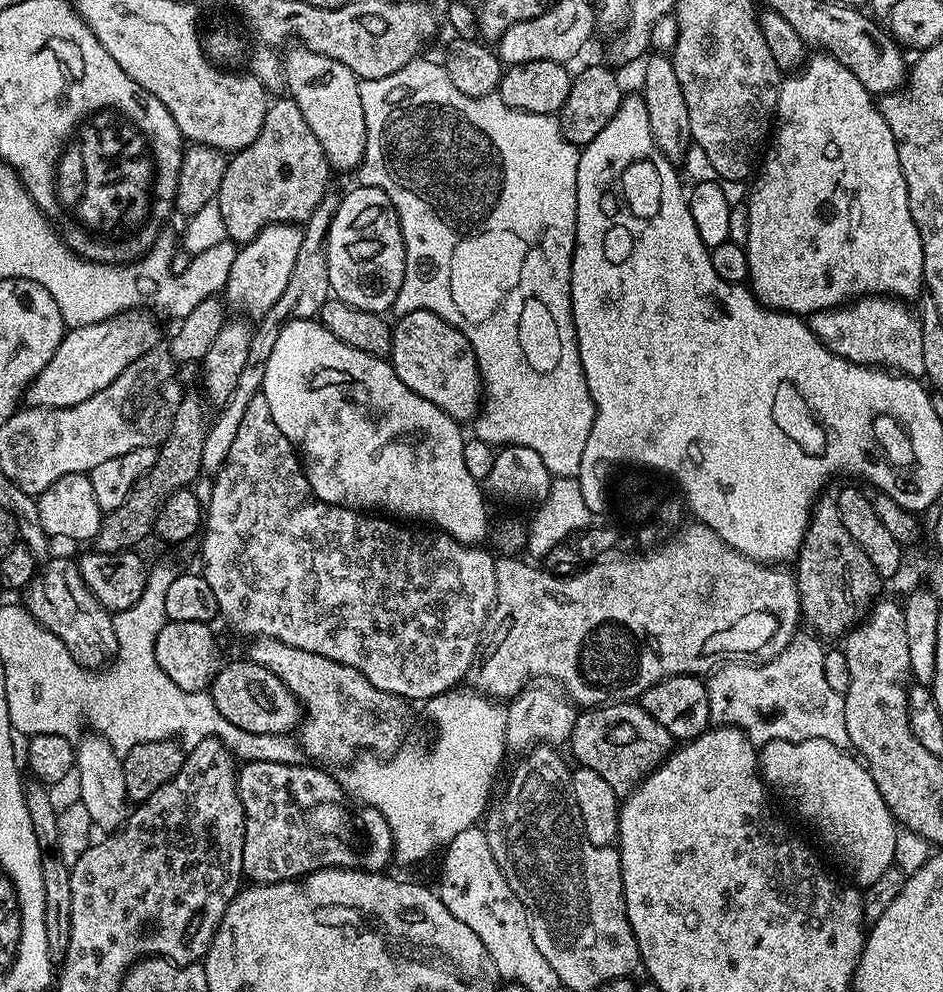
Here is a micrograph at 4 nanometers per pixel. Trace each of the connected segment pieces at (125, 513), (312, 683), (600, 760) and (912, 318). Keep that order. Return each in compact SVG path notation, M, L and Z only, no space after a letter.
M185 395L175 405L172 417L172 429L163 444L159 445L156 465L130 490L126 502L118 510L107 513L100 521L100 529L94 541L97 552L131 552L139 549L139 544L149 535L153 535L156 519L170 494L195 485L195 480L202 476L202 448L208 437L209 421L204 420L204 408L201 397Z
M261 637L249 644L252 645L246 652L247 659L282 678L300 702L302 719L298 725L298 743L305 757L316 762L329 760L340 766L361 754L392 754L405 743L409 705L404 697L378 690L374 682L358 674L358 670L342 666L342 662L286 646L286 642Z
M636 702L605 704L581 711L570 741L571 759L581 768L595 770L623 798L645 780L673 751L674 741L666 726L658 726Z
M861 296L841 307L827 308L807 317L808 329L834 355L852 364L867 364L913 378L924 376L926 354L922 350L921 319L907 303L890 296Z

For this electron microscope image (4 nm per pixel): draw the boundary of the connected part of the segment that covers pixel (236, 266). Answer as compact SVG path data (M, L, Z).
M274 223L266 226L246 245L237 249L224 289L225 303L248 318L259 318L282 296L301 249L303 229L299 225Z

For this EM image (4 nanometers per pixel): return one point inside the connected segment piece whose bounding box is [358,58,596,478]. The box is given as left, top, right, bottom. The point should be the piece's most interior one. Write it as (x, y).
(486, 195)

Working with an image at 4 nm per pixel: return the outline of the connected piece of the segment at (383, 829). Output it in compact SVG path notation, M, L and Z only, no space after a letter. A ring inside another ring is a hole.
M244 762L239 765L238 775L236 777L236 789L240 792L240 805L244 808L244 845L242 846L242 866L244 867L244 876L247 877L249 881L253 884L277 884L278 882L282 882L283 880L299 880L303 877L309 876L311 872L317 872L318 870L322 870L323 868L358 868L362 872L378 872L383 873L385 871L384 868L388 863L392 864L393 857L393 842L391 836L391 828L387 825L386 818L382 816L382 814L376 808L372 808L368 804L361 803L359 806L357 801L352 798L347 792L344 791L343 786L340 784L339 779L335 775L323 772L323 767L313 766L311 763L305 762L302 764L279 764L278 762Z

